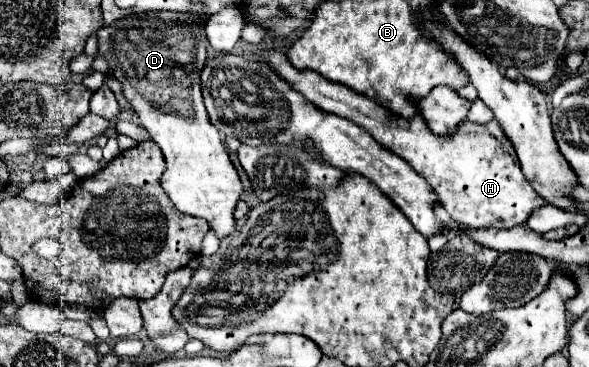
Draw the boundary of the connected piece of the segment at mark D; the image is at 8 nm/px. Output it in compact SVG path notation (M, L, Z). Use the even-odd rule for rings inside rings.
M126 18L124 22L104 26L98 36L98 50L108 60L110 70L114 70L116 74L116 80L120 80L124 98L140 116L140 124L148 130L150 138L164 152L166 170L160 178L164 192L180 212L204 218L210 224L210 230L216 232L218 240L230 236L236 230L234 210L242 196L242 182L234 164L230 162L220 132L208 120L208 112L200 94L200 72L206 64L208 46L204 24L196 26L192 18Z

